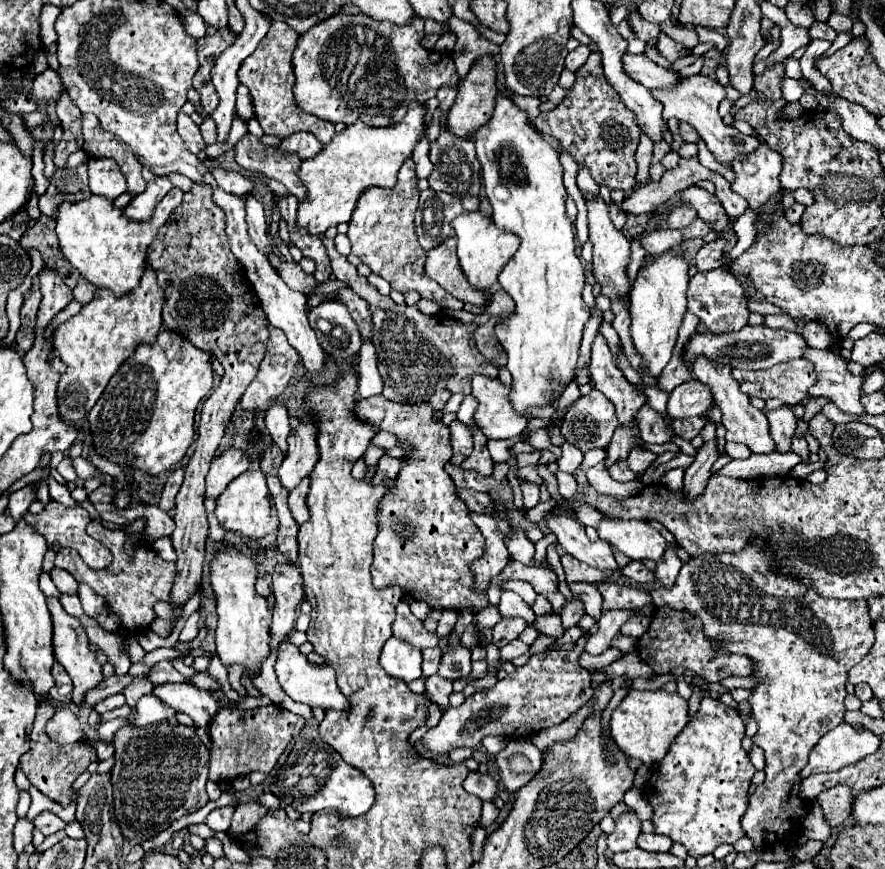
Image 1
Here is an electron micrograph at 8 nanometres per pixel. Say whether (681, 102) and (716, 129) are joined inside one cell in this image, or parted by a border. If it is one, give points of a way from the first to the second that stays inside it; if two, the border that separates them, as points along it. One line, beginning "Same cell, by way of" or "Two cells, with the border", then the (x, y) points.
Same cell, by way of (698, 115)

